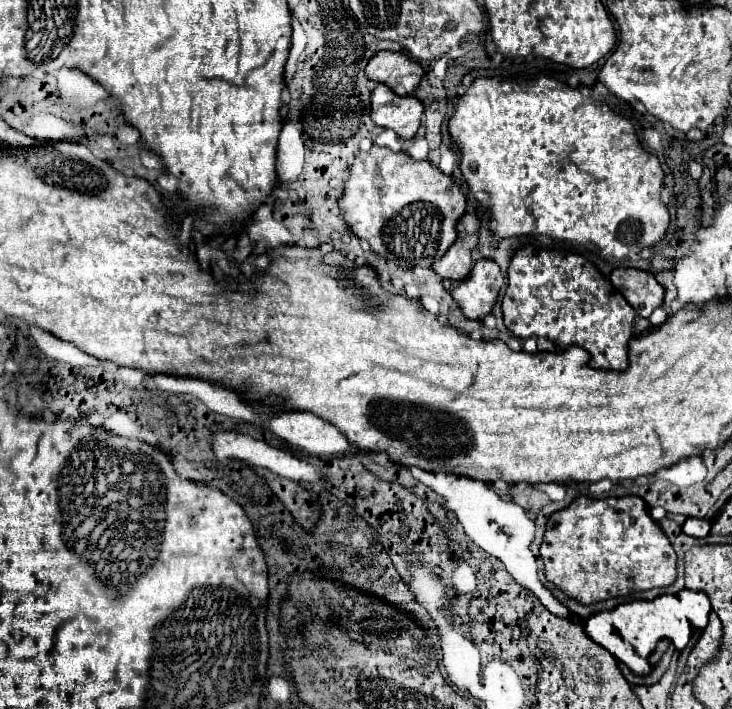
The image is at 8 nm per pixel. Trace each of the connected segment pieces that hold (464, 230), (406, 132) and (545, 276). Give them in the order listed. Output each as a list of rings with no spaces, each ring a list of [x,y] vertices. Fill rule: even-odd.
[[[476,212],[466,214],[460,220],[460,234],[456,242],[448,248],[448,252],[432,264],[432,268],[450,280],[462,280],[472,270],[472,250],[478,246],[478,224],[480,216]]]
[[[378,84],[372,90],[372,120],[394,130],[400,138],[414,138],[420,128],[424,104],[416,96],[398,96],[386,84]]]
[[[534,246],[520,248],[508,268],[508,288],[502,298],[502,312],[506,328],[526,340],[534,338],[540,352],[562,352],[568,346],[582,346],[590,354],[590,366],[600,370],[628,368],[628,340],[632,338],[634,310],[614,286],[600,274],[600,270],[580,254],[564,250],[544,250]]]

